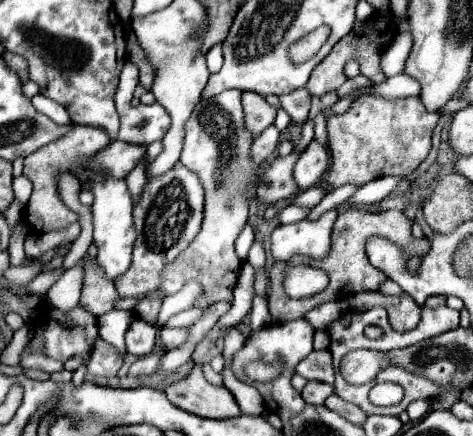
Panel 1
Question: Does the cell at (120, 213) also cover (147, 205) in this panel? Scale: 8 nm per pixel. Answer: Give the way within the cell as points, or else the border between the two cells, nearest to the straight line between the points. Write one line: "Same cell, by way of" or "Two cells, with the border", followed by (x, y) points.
Two cells, with the border (115, 283), (115, 281), (118, 280), (120, 276), (123, 276), (132, 265), (133, 247), (137, 238), (133, 221), (133, 205)

